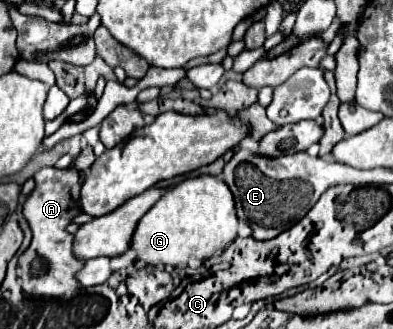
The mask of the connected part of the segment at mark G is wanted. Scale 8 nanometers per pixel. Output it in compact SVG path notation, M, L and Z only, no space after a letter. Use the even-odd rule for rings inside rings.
M215 176L187 178L167 190L165 196L145 212L133 232L131 250L135 250L137 262L145 266L163 264L171 270L175 266L187 266L191 258L207 260L221 254L229 242L235 240L237 224L233 194L223 180Z

